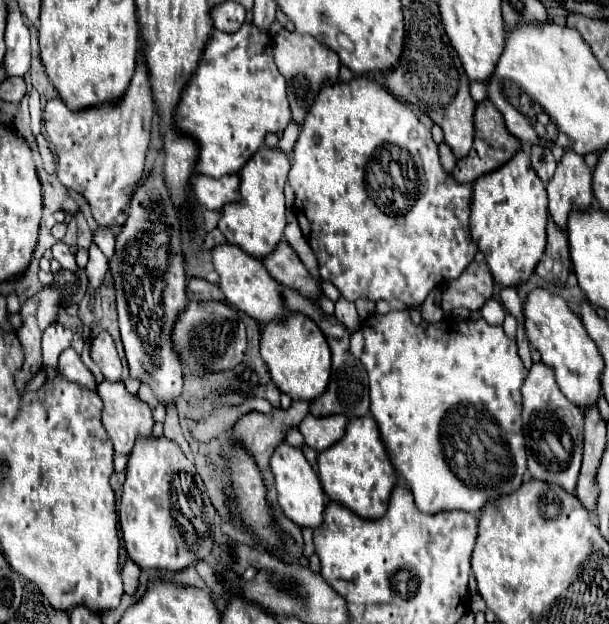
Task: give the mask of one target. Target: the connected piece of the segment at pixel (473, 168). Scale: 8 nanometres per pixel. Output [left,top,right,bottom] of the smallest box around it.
[452,103,522,183]

